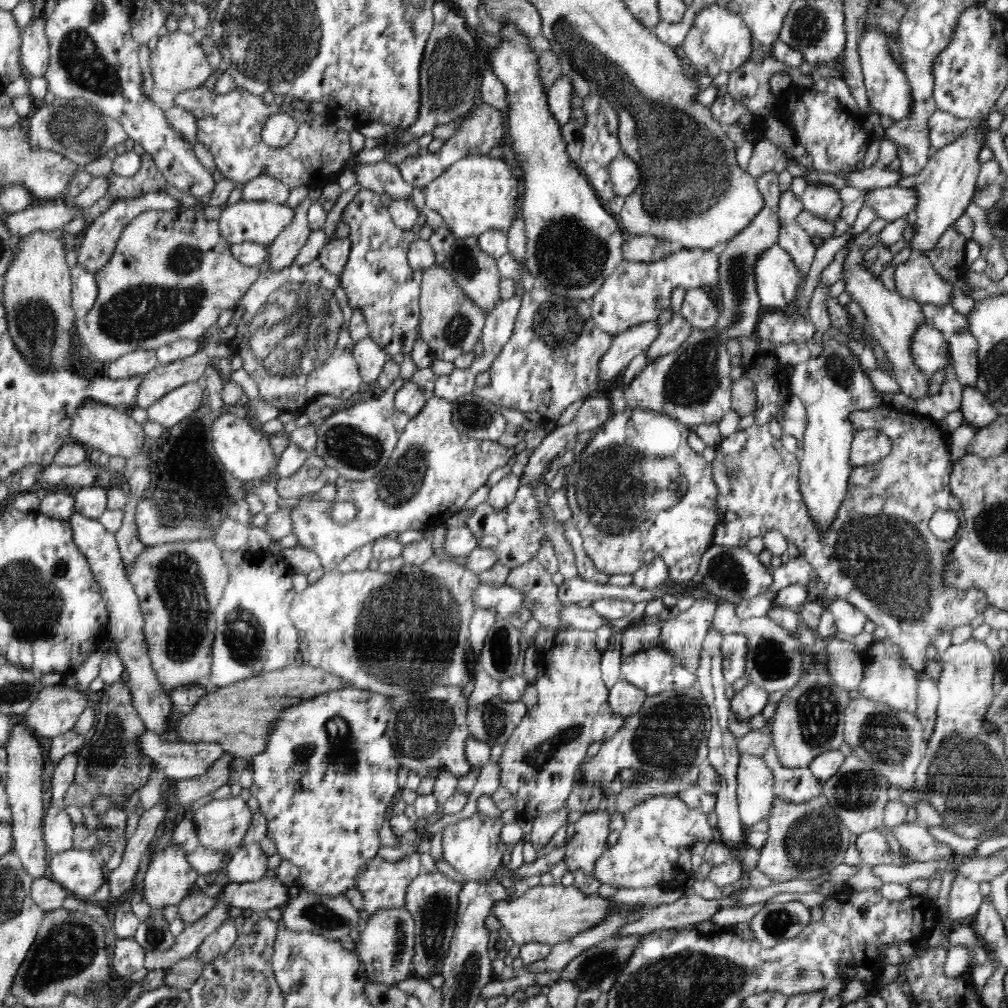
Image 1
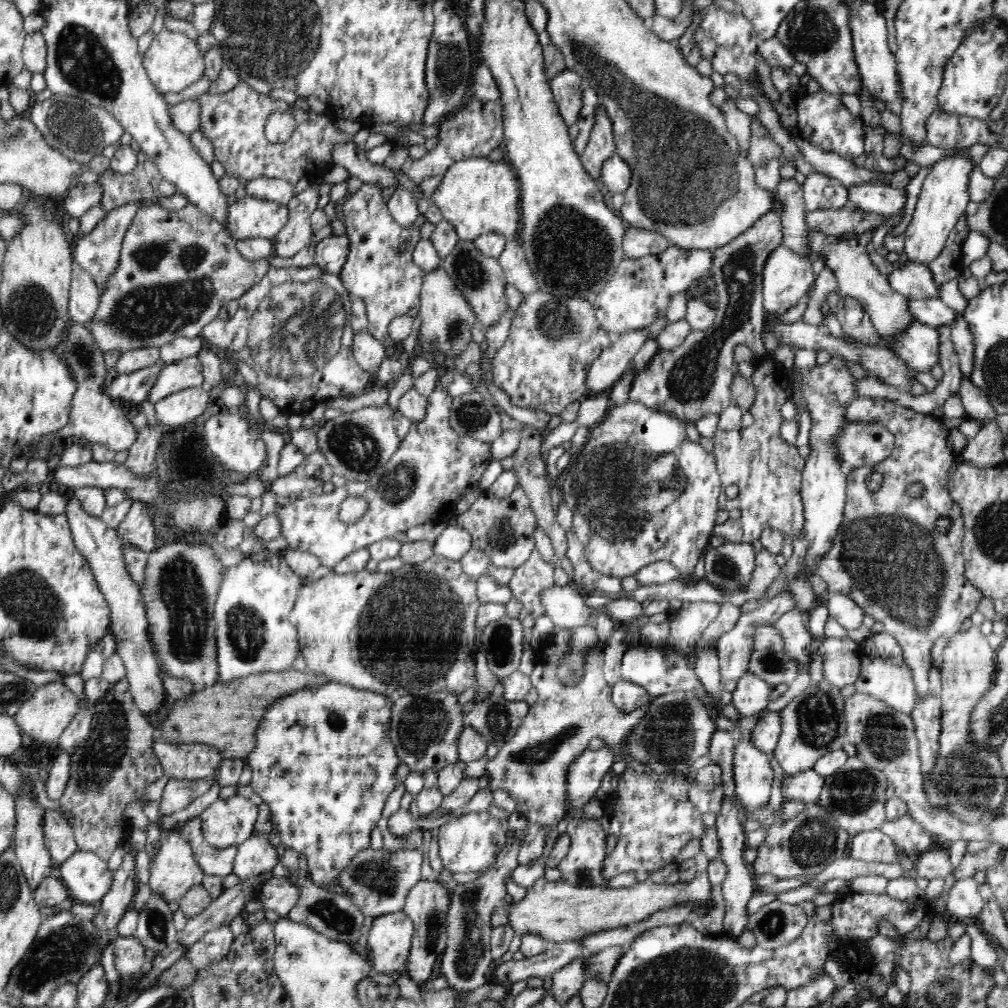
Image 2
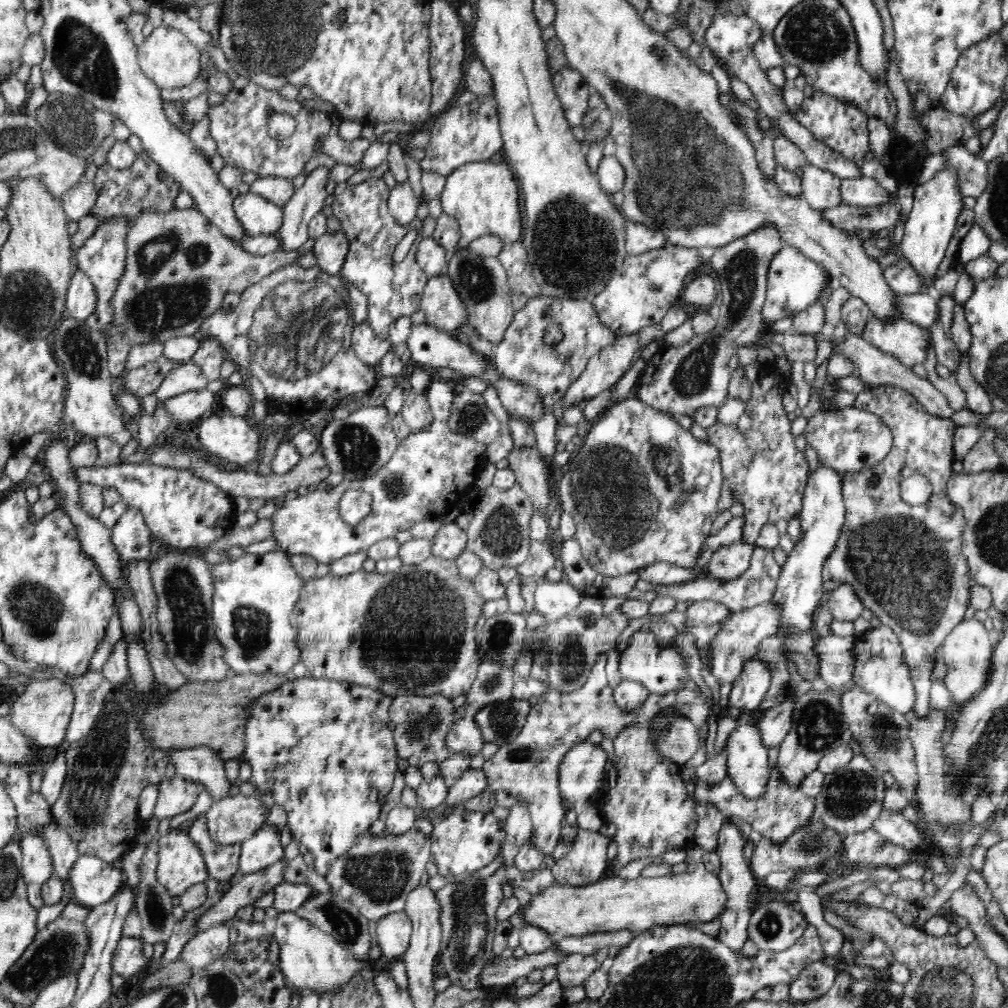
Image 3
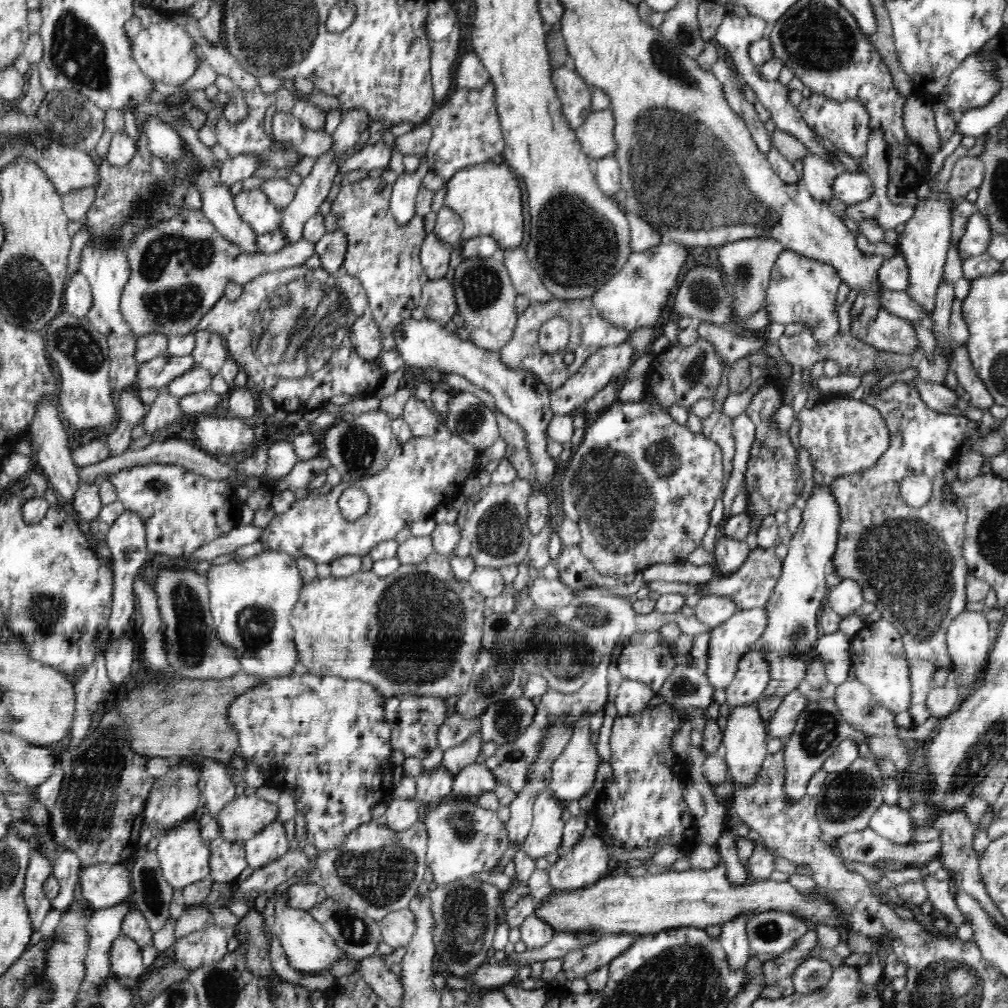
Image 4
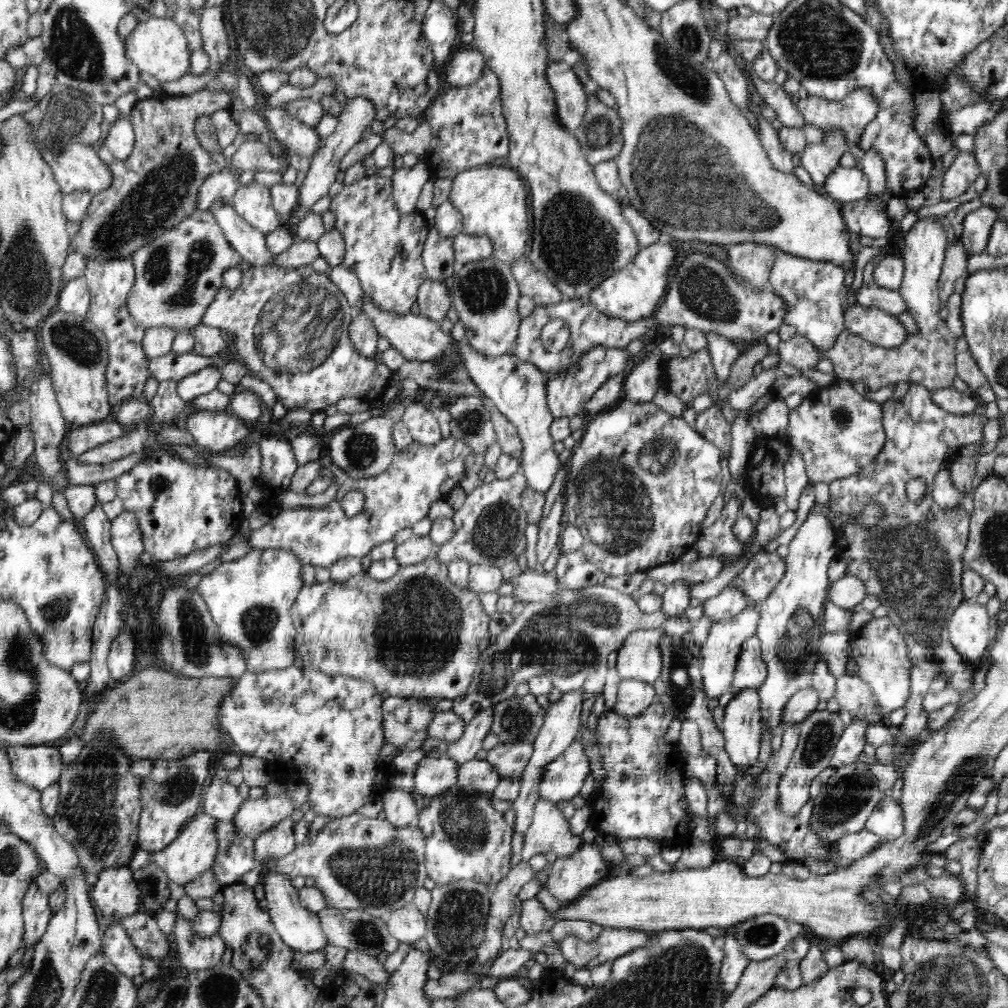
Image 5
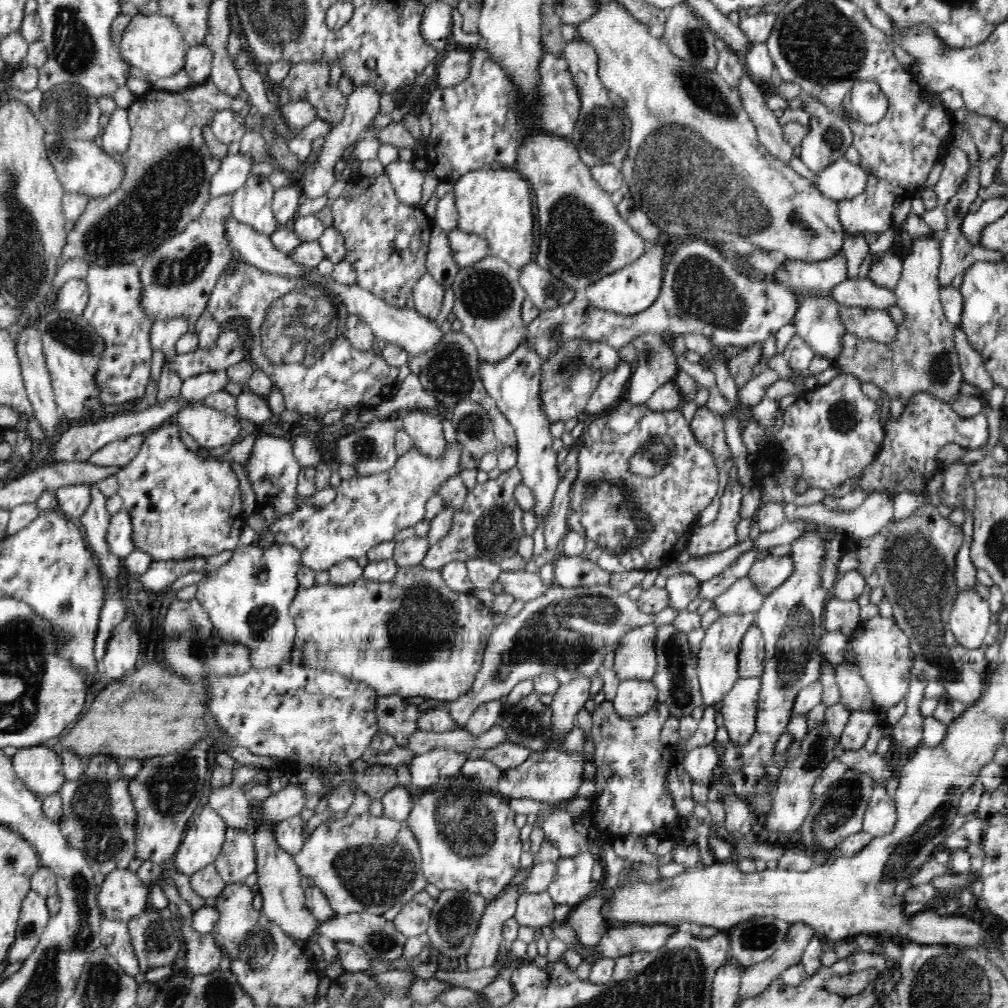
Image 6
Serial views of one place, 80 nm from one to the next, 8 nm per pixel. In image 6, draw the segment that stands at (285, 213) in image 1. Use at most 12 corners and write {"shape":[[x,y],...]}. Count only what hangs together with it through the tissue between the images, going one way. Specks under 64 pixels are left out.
{"shape":[[264,175],[249,176],[233,194],[239,223],[271,235],[275,188]]}

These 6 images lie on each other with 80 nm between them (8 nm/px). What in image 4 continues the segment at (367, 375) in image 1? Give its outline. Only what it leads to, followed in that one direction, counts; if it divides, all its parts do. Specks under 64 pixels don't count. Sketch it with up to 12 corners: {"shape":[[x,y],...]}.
{"shape":[[369,308],[351,326],[357,356],[377,362],[380,328]]}

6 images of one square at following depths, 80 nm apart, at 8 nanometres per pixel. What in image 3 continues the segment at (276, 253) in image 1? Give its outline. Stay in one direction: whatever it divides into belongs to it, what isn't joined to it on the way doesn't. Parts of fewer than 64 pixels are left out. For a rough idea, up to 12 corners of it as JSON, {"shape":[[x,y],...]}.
{"shape":[[328,168],[314,169],[283,206],[282,250],[310,238],[324,206]]}

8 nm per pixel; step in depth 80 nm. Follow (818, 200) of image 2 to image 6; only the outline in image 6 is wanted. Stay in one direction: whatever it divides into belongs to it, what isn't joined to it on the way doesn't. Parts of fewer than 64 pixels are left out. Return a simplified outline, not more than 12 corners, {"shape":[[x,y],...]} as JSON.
{"shape":[[803,88],[801,160],[818,174],[853,145],[849,121]]}

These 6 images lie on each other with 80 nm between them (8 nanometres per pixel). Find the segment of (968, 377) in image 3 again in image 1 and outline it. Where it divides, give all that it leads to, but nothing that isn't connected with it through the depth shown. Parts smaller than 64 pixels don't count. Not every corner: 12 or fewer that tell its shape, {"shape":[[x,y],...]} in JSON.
{"shape":[[977,389],[963,390],[964,422],[976,430],[999,412]]}

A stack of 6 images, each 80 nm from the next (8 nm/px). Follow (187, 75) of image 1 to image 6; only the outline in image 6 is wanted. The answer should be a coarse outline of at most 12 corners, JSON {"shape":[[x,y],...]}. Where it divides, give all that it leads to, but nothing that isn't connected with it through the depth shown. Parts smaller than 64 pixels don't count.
{"shape":[[139,13],[120,55],[153,79],[176,76],[189,46],[167,16]]}

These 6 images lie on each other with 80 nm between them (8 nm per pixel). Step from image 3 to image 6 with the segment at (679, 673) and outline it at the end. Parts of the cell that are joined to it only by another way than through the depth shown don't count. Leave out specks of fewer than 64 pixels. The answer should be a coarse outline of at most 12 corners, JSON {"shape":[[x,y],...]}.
{"shape":[[656,626],[629,630],[615,651],[620,680],[652,681]]}

